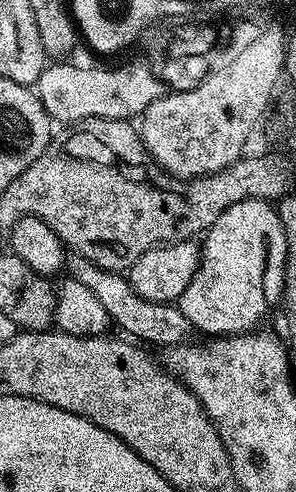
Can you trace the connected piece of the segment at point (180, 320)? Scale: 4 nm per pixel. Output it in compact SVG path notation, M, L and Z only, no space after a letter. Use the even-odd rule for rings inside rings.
M76 256L68 259L67 270L72 278L79 280L79 284L83 284L99 299L99 304L103 304L103 308L107 308L110 323L114 327L118 326L122 330L118 330L122 335L138 343L148 344L150 347L168 348L182 345L188 339L185 337L191 334L189 321L187 316L183 316L180 305L143 300L143 296L135 292L135 288L129 283L124 273L104 270L91 264L91 260ZM145 342L150 342L150 344Z

